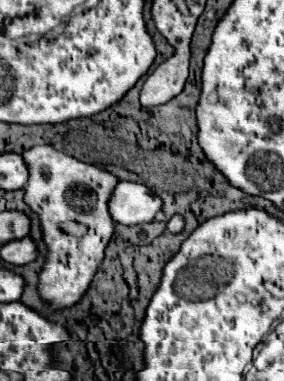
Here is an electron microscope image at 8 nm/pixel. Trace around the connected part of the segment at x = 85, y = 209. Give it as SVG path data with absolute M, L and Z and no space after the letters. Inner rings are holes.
M52 144L26 150L24 160L28 160L30 168L24 200L34 212L38 212L44 242L50 248L46 266L40 272L38 290L42 298L52 304L52 308L66 308L82 300L100 264L104 262L104 250L116 232L116 222L110 218L108 202L120 180L108 170L102 170L94 164L86 164L66 152L56 150ZM70 220L86 224L88 230L82 238L64 232L62 224Z

